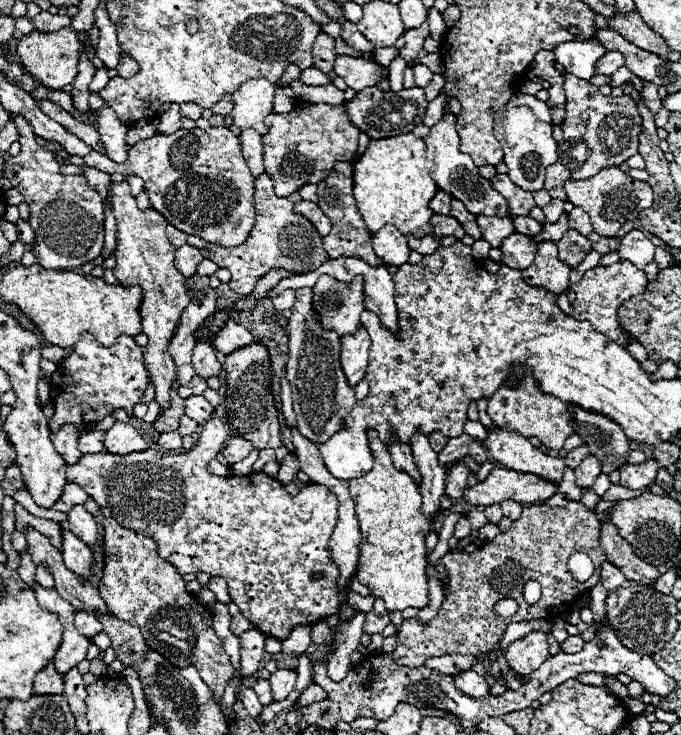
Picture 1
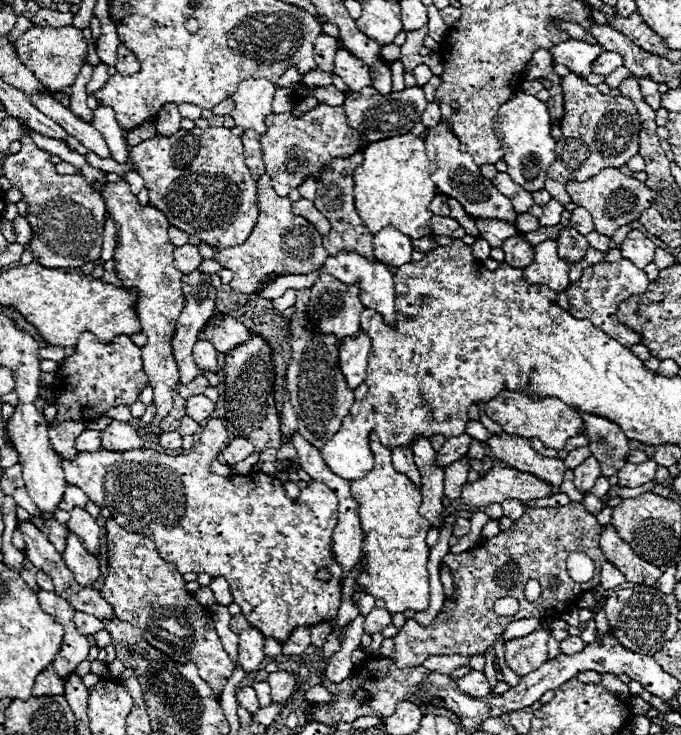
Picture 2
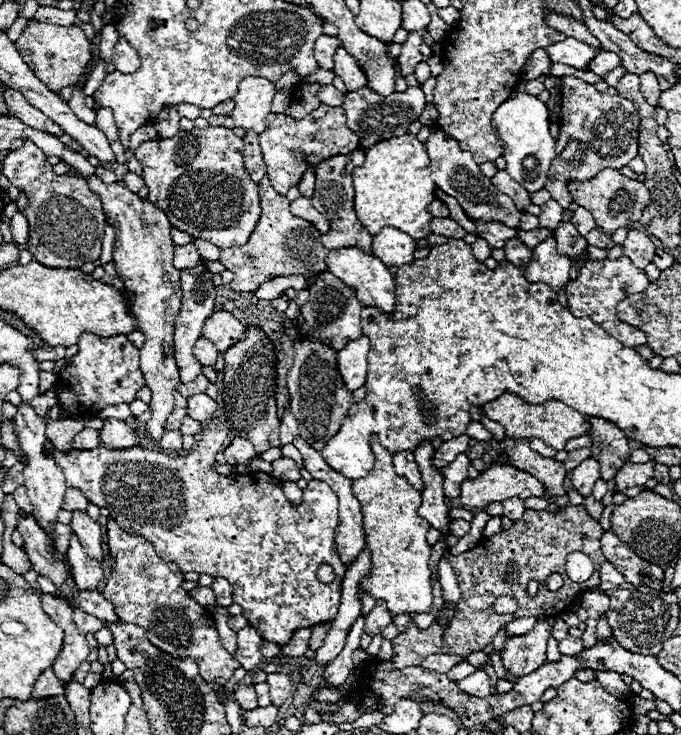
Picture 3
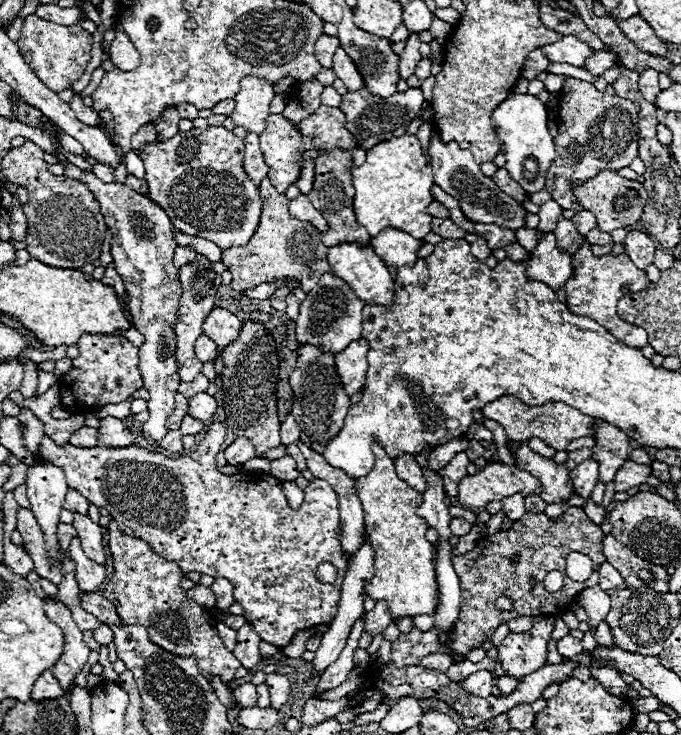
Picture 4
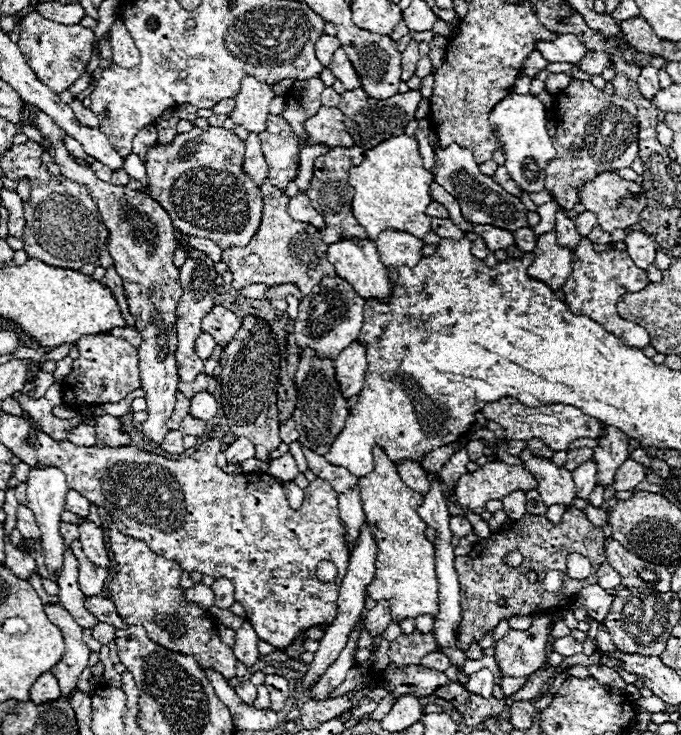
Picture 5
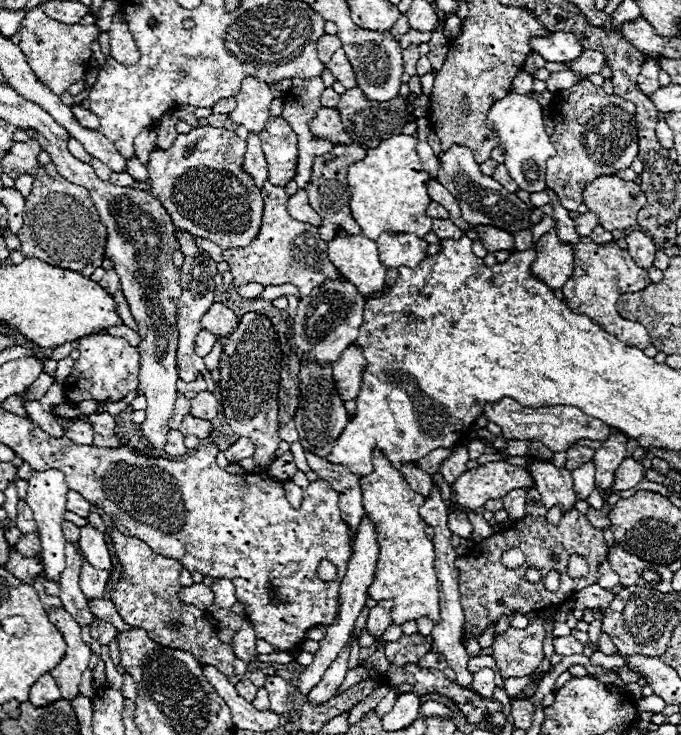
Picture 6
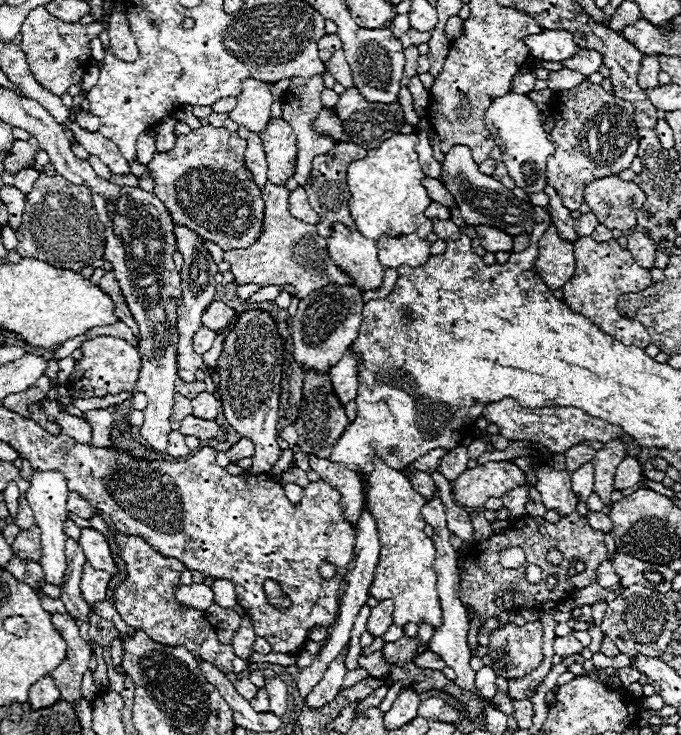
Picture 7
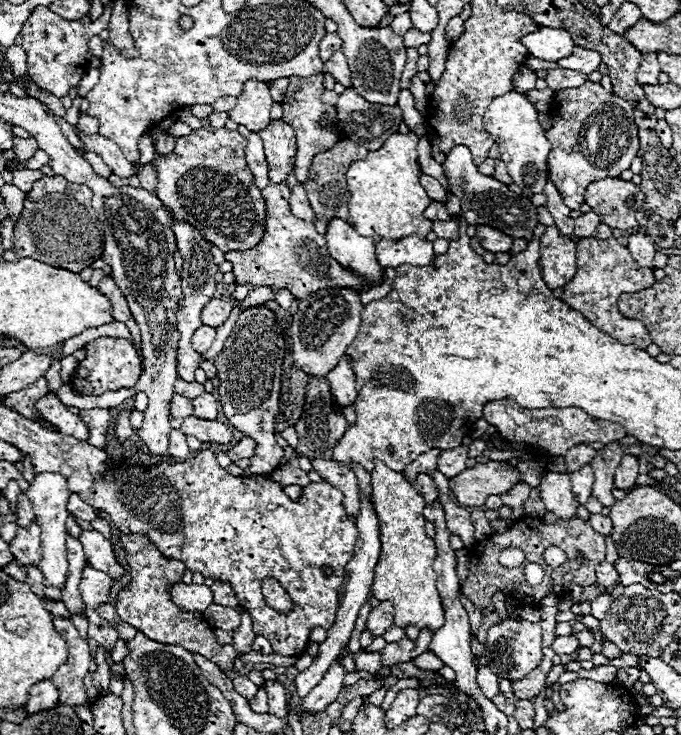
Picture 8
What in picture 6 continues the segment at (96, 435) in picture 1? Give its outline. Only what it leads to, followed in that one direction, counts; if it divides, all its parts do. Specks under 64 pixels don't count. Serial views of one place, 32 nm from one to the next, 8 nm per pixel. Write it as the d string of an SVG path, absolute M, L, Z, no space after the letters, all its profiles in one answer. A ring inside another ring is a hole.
M60 418L60 422L64 426L64 434L68 438L72 438L72 442L86 444L86 446L92 444L94 430L92 430L92 426L88 422L84 422L80 418Z

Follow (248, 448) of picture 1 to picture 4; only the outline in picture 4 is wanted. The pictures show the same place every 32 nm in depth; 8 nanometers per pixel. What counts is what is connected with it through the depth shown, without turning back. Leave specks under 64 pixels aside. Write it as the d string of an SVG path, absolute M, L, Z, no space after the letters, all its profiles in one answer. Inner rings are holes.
M236 438L226 450L224 450L224 456L228 460L228 464L234 464L234 466L240 466L244 464L246 460L254 458L254 446L248 438Z

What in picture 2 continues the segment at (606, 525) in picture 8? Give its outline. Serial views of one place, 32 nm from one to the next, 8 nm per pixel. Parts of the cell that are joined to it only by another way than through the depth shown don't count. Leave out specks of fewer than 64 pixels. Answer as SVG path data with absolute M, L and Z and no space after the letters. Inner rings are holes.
M586 494L584 496L584 500L582 500L582 504L586 506L586 510L590 512L590 514L594 514L594 516L598 516L600 514L600 510L602 510L602 500L600 498L596 498L594 494Z

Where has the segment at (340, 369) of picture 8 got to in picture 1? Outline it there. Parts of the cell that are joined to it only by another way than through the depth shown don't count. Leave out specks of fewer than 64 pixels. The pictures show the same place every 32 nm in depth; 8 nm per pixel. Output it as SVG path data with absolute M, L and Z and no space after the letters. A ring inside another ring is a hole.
M362 326L354 336L342 336L340 364L350 386L358 386L364 380L368 368L368 352L370 352L370 336Z

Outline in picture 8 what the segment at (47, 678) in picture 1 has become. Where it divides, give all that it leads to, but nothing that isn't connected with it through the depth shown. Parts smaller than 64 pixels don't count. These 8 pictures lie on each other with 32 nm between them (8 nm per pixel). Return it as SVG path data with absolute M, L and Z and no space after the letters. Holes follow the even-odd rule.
M44 680L44 682L38 682L36 686L32 686L30 698L26 704L26 712L34 714L40 710L50 710L56 704L58 704L58 690L50 680Z

